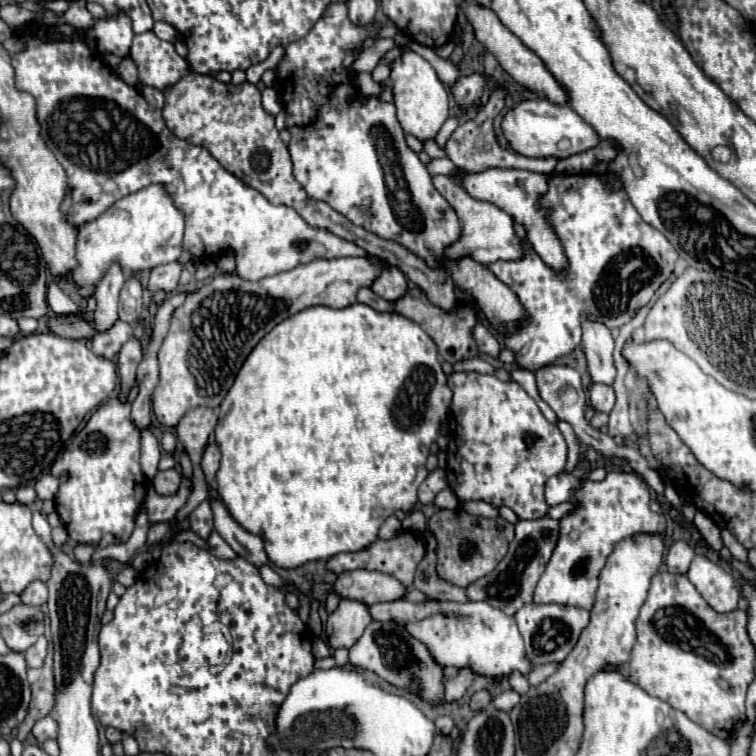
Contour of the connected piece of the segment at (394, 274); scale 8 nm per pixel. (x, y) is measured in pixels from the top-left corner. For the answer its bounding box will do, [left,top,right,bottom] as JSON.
[371,266,407,302]

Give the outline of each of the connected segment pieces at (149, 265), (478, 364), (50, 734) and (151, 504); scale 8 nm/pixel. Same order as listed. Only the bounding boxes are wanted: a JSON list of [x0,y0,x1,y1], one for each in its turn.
[[65,184,183,300],[455,358,495,374],[33,716,57,744],[145,480,191,526]]

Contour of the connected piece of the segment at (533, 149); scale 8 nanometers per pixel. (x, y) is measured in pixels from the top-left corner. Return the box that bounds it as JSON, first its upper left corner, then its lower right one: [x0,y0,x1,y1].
[501,98,599,158]

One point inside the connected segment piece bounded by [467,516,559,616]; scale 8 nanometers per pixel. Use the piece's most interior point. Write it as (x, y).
(511, 584)

